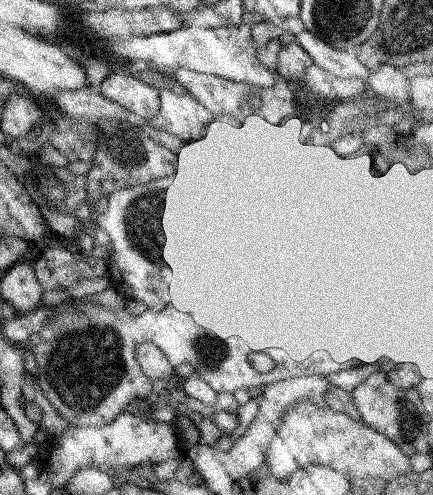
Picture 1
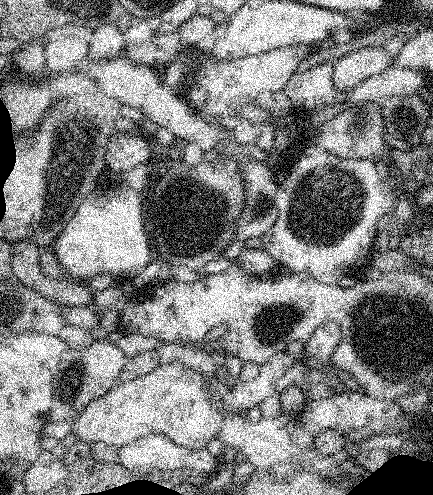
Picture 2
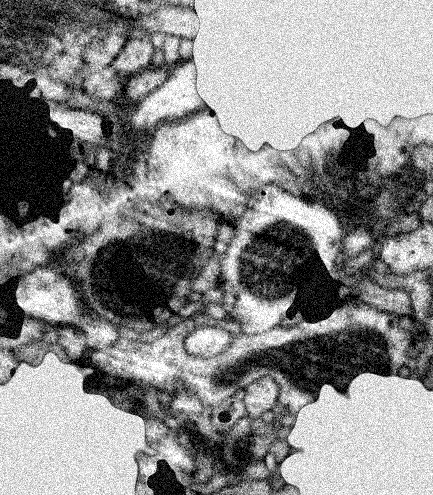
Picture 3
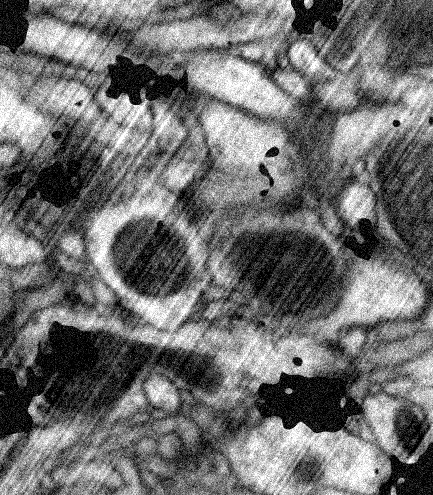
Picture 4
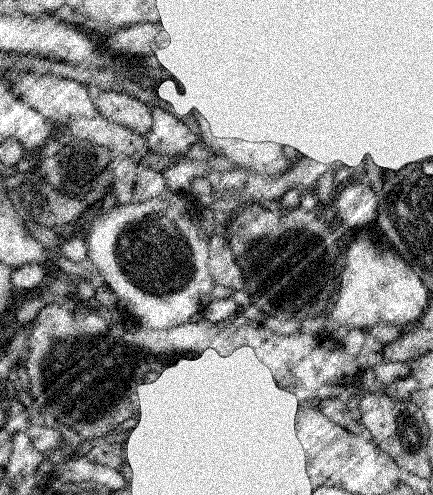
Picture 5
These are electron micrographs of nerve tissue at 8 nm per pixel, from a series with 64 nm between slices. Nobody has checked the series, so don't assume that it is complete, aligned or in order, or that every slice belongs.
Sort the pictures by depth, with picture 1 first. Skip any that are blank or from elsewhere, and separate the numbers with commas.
1, 2, 5, 4, 3

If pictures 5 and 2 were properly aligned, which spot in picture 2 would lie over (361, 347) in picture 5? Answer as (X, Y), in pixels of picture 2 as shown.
(120, 296)

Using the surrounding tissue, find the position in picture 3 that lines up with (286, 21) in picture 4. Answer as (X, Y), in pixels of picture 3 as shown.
(154, 19)

